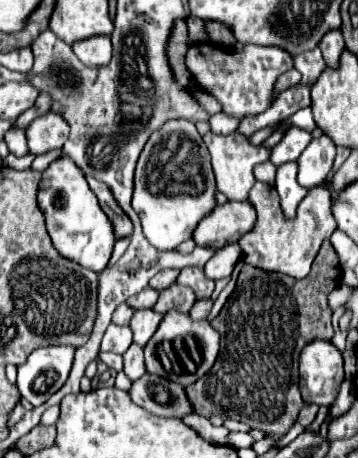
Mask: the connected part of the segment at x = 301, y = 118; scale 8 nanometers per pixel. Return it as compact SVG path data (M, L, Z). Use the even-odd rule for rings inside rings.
M302 108L298 112L294 112L290 118L282 120L276 130L284 130L284 128L290 128L290 126L298 126L302 130L308 130L312 132L316 128L316 122L314 122L314 116L312 116L312 110L310 108Z

